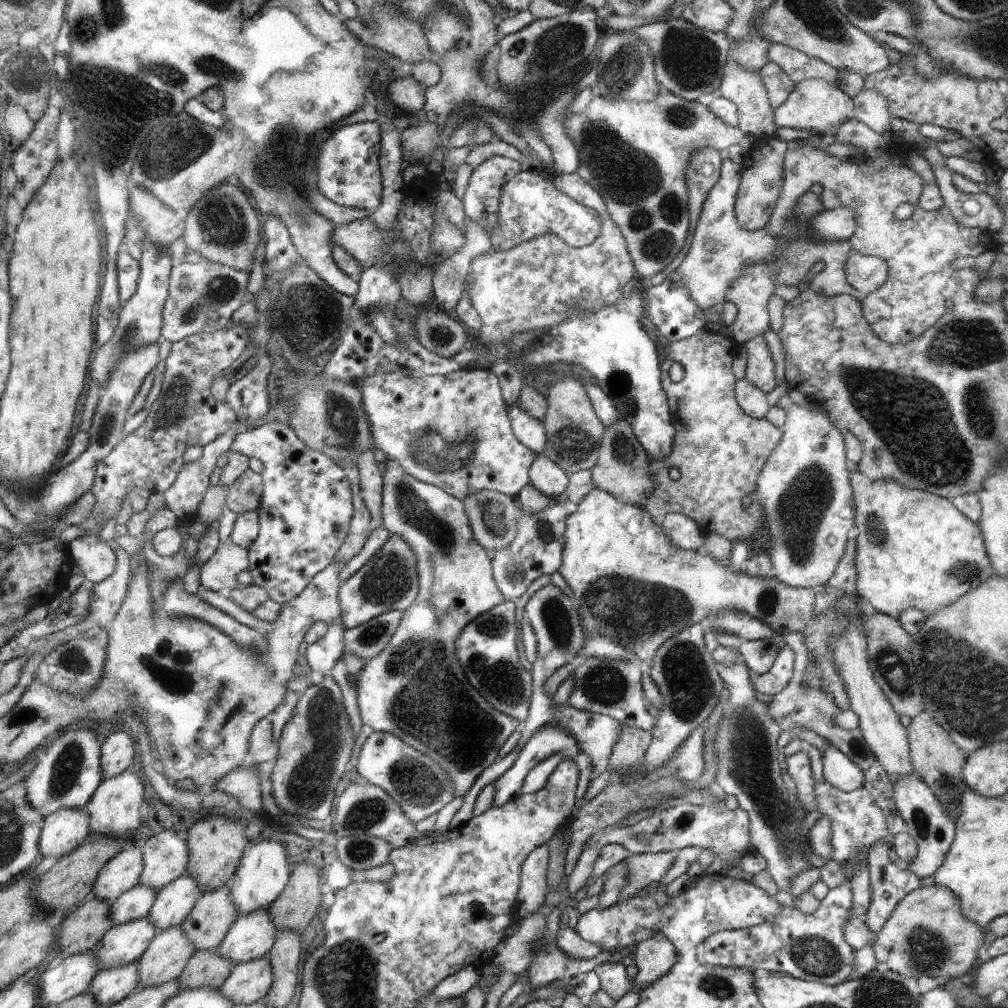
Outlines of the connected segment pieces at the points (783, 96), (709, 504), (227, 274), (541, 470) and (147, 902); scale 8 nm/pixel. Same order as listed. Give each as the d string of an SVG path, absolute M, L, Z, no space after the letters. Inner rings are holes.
M768 62L760 71L760 79L767 88L767 96L773 109L778 108L788 100L790 92L794 90L796 83L790 80L790 76L772 62Z
M706 327L689 338L675 341L670 346L666 360L660 364L660 380L673 416L674 444L672 452L663 461L653 463L651 470L656 478L656 488L642 502L642 507L652 517L664 518L672 512L684 514L698 524L704 535L718 534L728 538L732 544L740 540L752 544L754 532L764 522L764 510L760 504L751 502L746 512L742 508L742 498L756 491L756 478L759 478L767 459L781 442L782 432L765 418L756 419L748 416L738 405L735 398L737 380L733 374L733 362L739 352L741 348L730 336L714 334ZM674 363L680 364L684 372L679 382L670 379L669 370Z
M206 258L199 263L176 264L171 274L171 295L164 310L163 340L176 344L191 335L224 330L232 320L232 313L244 303L248 278L248 271L237 271Z
M536 455L529 469L529 484L552 501L567 490L569 476L546 455Z
M138 884L127 894L120 896L120 899L113 904L115 926L140 918L149 918L158 896L159 893L146 884Z

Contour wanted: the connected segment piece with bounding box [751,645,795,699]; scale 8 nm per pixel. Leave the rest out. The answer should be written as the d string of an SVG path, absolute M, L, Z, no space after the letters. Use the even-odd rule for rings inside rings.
M782 645L778 656L776 656L776 660L774 660L774 663L766 672L766 674L762 674L760 676L752 676L751 684L752 686L756 687L755 693L765 699L769 699L778 695L782 690L784 690L784 688L786 688L788 682L791 682L791 678L793 677L794 665L794 652L787 645Z

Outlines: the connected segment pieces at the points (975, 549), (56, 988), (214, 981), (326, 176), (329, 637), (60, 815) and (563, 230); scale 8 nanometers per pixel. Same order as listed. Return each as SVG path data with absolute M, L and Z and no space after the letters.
M852 472L852 486L856 486L856 528L857 531L854 535L856 538L856 560L854 560L854 568L856 568L856 584L859 597L863 599L863 604L869 606L870 609L880 614L887 614L888 616L897 617L902 614L904 610L908 608L916 608L916 610L922 610L929 615L934 615L942 606L948 606L952 604L958 596L962 596L964 592L980 586L982 582L986 582L988 578L992 578L995 575L995 570L991 566L990 556L987 554L986 543L983 539L983 530L979 527L978 523L972 522L966 515L961 514L958 508L955 507L950 500L924 492L922 490L906 488L900 486L898 482L892 482L892 480L876 480L872 482L872 479L866 478L862 472Z
M93 951L66 958L60 966L43 974L43 998L49 1004L56 1004L86 994L99 977L100 966L100 958Z
M198 950L179 982L184 989L223 988L232 977L234 962L221 950Z
M378 121L334 127L316 158L318 190L336 204L370 212L376 210L382 196L380 153L381 128Z
M328 624L321 640L307 646L306 659L314 675L331 675L332 668L344 655L344 640L340 624Z
M64 809L46 817L41 842L42 853L60 861L70 856L92 836L88 810Z
M526 170L516 174L511 180L508 180L502 188L500 198L500 208L498 212L498 224L492 234L492 248L496 250L512 250L514 246L536 240L544 234L554 234L562 242L571 247L589 246L596 238L600 237L600 216L592 208L588 208L576 202L575 199L569 198L566 194L556 189L555 183L551 176L539 170Z

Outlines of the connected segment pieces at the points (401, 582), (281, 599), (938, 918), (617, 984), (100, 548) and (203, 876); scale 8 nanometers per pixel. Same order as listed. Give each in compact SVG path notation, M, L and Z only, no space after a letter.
M390 534L366 565L340 586L339 606L342 608L343 625L352 629L390 610L403 613L415 603L418 595L419 562L415 551L400 534Z
M266 422L263 426L238 433L231 452L240 452L262 462L263 502L260 502L258 537L246 549L253 585L264 588L268 598L280 605L291 602L303 593L310 580L331 565L340 546L348 537L354 514L349 470L342 470L326 454L312 450L288 424Z
M935 883L918 887L902 898L877 934L873 948L878 963L886 964L890 971L904 974L904 978L962 976L974 964L978 956L976 950L984 938L984 930L964 915L958 896Z
M610 962L596 966L594 972L600 978L600 990L614 1001L618 1001L627 992L634 992L634 981L628 979L628 966L624 962Z
M88 534L77 538L71 545L76 565L82 568L92 584L110 578L116 572L118 556L113 543L100 538L100 534Z
M226 816L206 818L189 830L188 842L192 854L189 874L200 880L200 886L205 892L230 886L232 876L235 876L234 872L238 868L238 860L243 858L242 852L248 844L248 840L244 838L244 830L246 828L242 828L238 820L226 818Z

